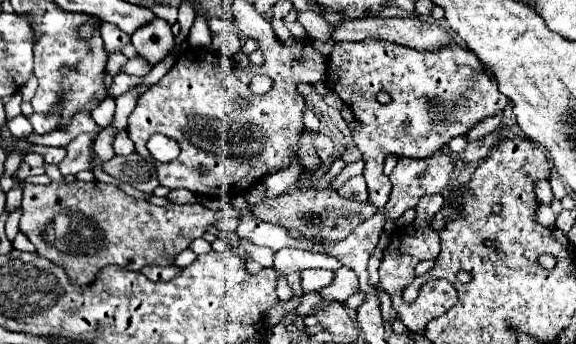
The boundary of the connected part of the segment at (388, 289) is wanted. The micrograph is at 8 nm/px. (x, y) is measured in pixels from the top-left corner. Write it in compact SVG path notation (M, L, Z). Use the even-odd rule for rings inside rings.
M442 194L424 196L416 206L414 222L410 226L396 228L390 234L390 244L384 250L384 258L382 258L378 272L380 272L380 288L390 296L394 310L398 310L402 306L402 290L416 278L416 274L414 274L416 264L422 260L436 260L438 258L440 236L438 236L438 230L432 228L432 218L436 216L436 212L440 212L444 208L444 202L446 200Z

